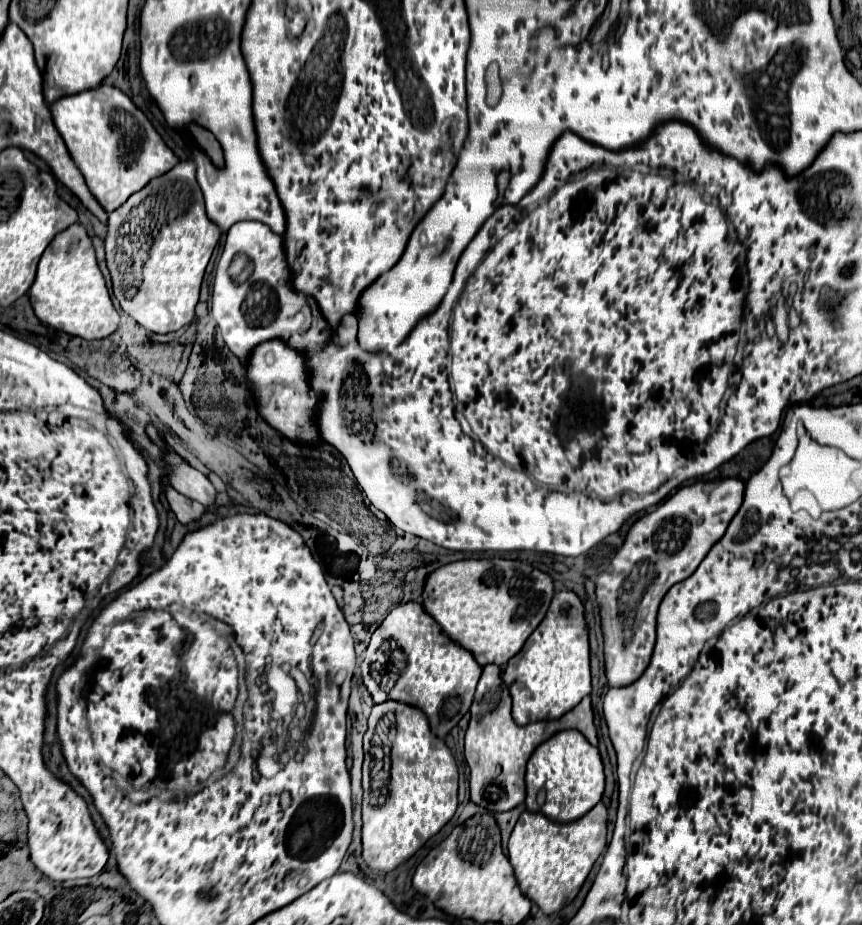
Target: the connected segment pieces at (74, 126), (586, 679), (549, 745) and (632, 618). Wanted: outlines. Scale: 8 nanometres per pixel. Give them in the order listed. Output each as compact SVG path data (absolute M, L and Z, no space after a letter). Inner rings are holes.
M97 86L75 96L65 96L51 106L51 112L89 190L107 212L117 210L131 194L145 188L153 178L167 174L179 162L147 116L119 88Z
M563 590L553 596L543 622L529 636L523 650L509 660L503 670L503 680L513 696L515 722L525 726L529 722L561 718L587 694L591 694L589 656L591 650L585 606L575 592Z
M563 730L545 740L527 764L527 810L545 812L549 820L573 822L585 816L605 792L603 760L595 746L579 730ZM545 800L545 802L543 802ZM545 804L545 806L543 806Z
M737 478L695 482L691 486L679 488L653 512L645 514L631 526L621 550L611 560L611 570L603 572L597 578L597 590L595 590L597 602L601 606L601 624L605 638L605 674L609 686L631 684L643 674L655 646L655 622L663 596L669 592L673 584L689 578L697 570L701 560L707 556L711 546L725 534L727 524L737 514L743 502L743 490L745 484Z

